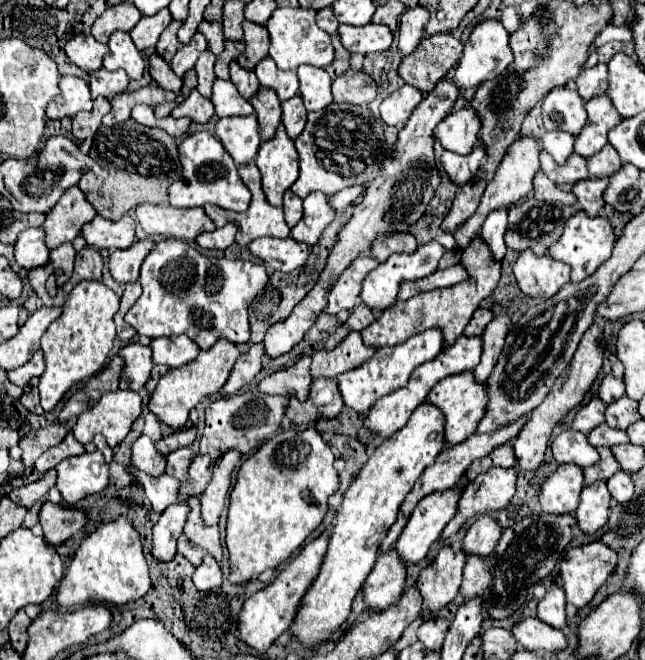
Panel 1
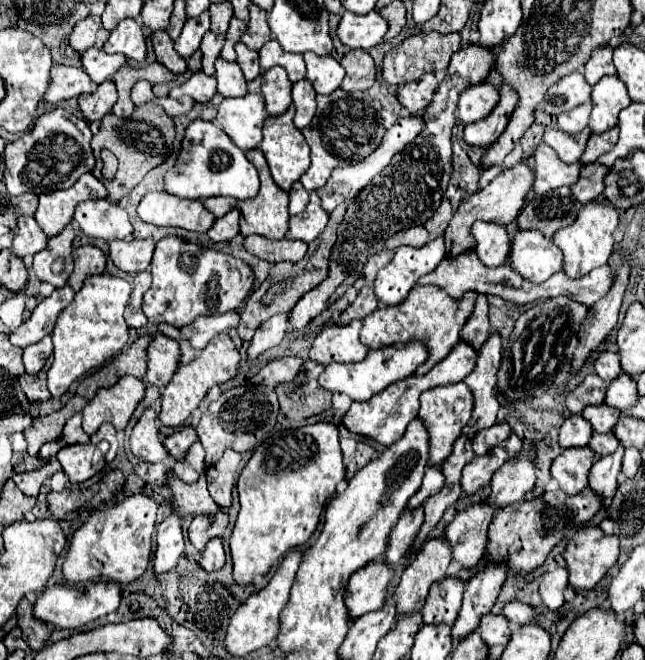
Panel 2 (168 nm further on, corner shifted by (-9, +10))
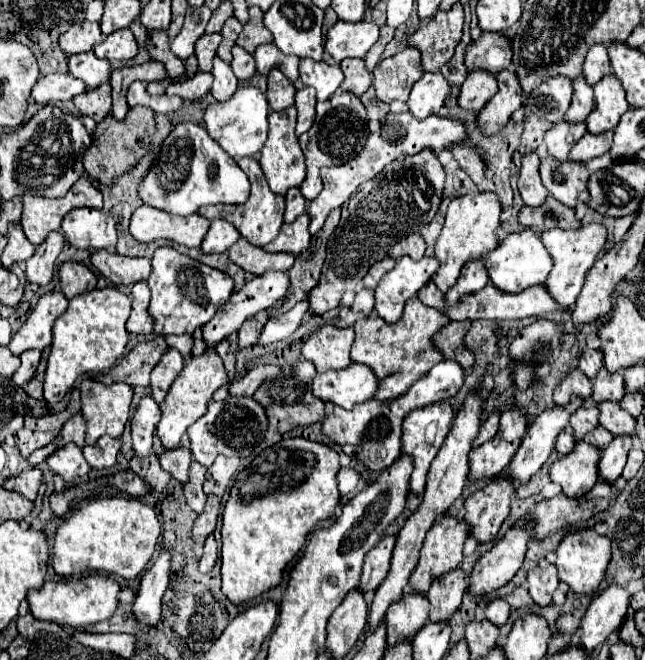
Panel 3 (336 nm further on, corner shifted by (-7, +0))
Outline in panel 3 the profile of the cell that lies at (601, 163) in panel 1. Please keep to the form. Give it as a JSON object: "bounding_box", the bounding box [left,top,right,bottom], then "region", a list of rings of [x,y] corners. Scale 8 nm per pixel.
{"bounding_box":[569,132,613,162],"region":[[[603,132],[603,134],[585,134],[571,150],[569,158],[573,158],[573,162],[589,162],[601,154],[607,154],[611,150],[613,144],[613,132]]]}

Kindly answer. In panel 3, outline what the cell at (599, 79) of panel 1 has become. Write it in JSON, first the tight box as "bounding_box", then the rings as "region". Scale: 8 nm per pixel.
{"bounding_box":[583,44,611,86],"region":[[[595,44],[589,48],[585,62],[583,62],[583,76],[589,86],[595,86],[603,76],[611,74],[611,64],[607,56],[607,46]]]}

